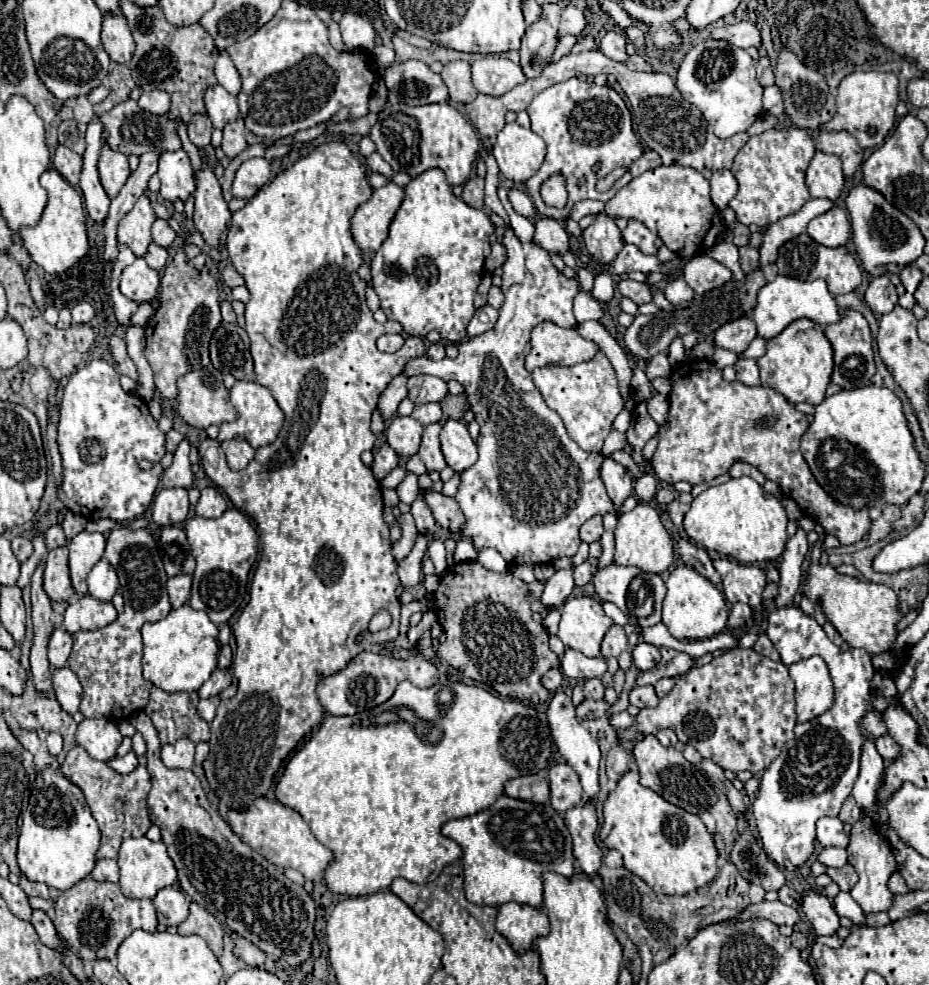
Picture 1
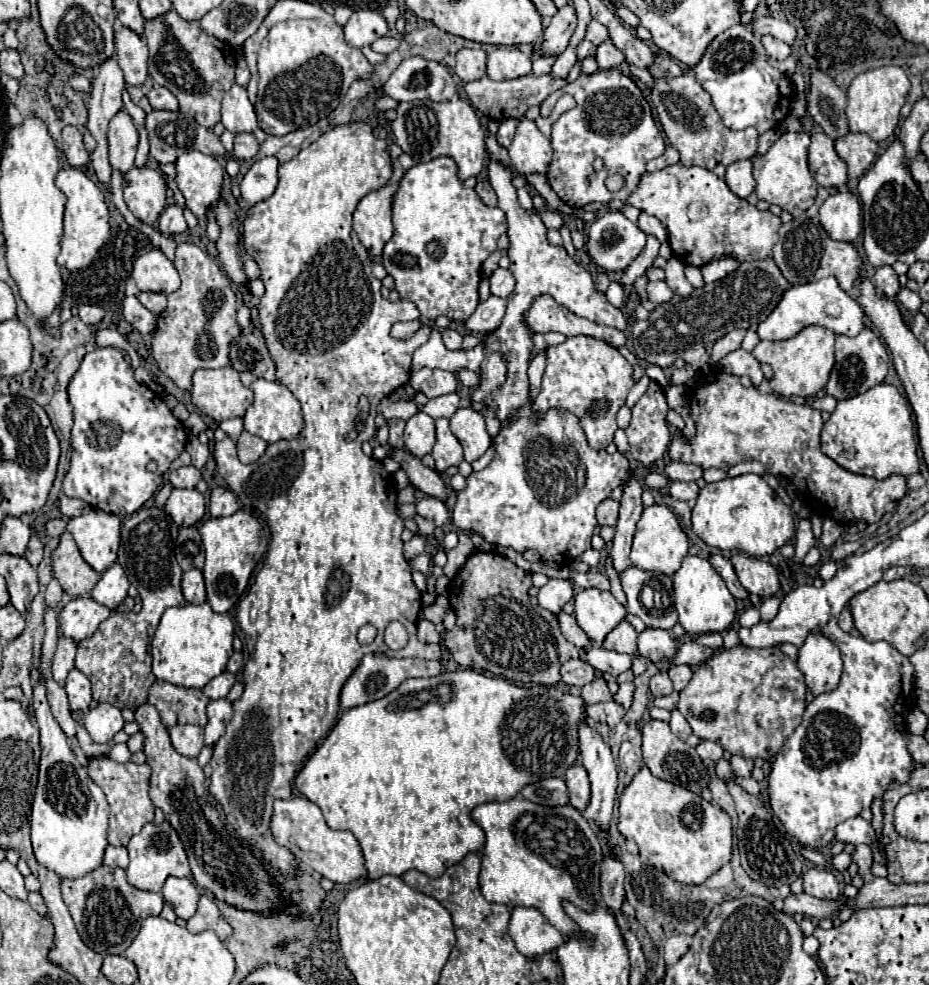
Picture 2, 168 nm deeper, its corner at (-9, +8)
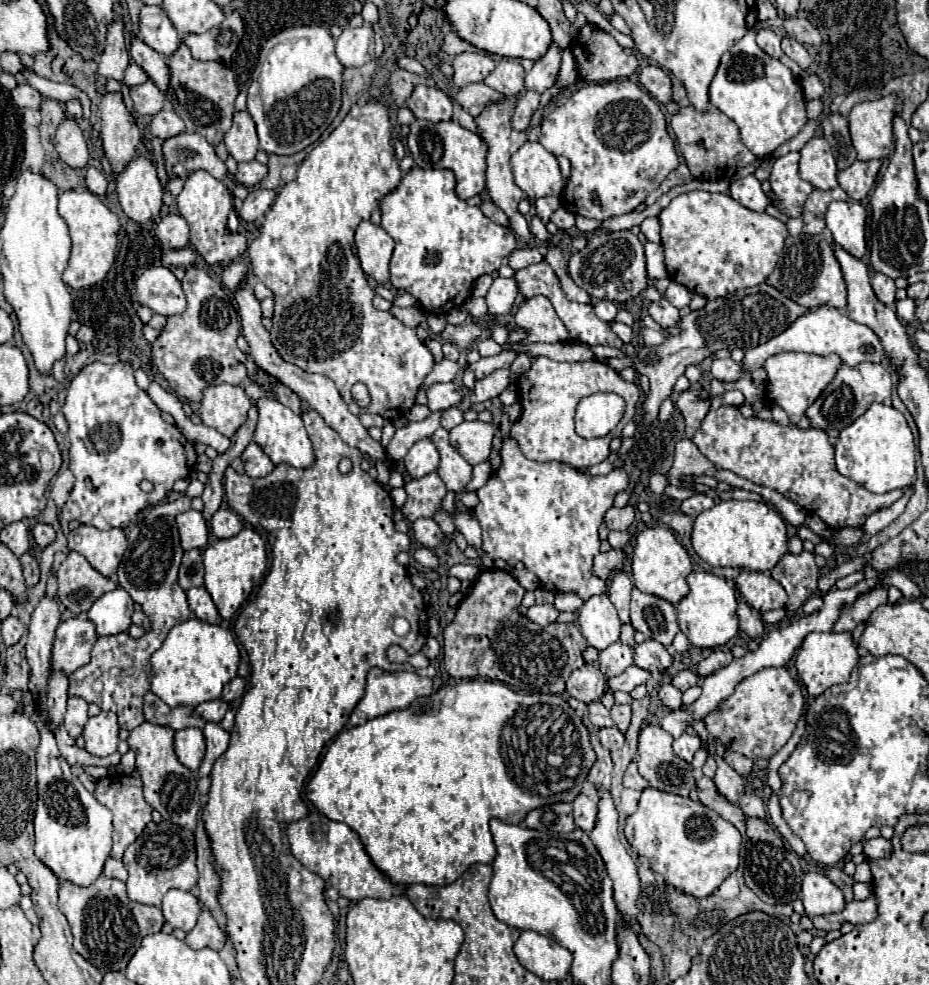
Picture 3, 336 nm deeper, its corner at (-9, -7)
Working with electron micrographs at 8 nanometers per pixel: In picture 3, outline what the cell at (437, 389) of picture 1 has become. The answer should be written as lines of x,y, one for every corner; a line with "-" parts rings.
447,382
447,384
433,384
431,388
427,388
427,400
429,400
429,410
437,412
437,410
447,410
455,404
461,402
461,388
455,382

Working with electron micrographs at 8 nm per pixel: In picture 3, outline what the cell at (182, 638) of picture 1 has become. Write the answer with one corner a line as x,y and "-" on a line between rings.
191,618
177,624
167,634
163,646
151,656
153,680
151,692
167,706
199,706
201,702
221,696
223,686
237,676
239,650
233,634
227,628

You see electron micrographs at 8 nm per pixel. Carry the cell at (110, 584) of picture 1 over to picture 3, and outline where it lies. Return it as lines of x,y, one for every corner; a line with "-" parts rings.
119,586
111,592
105,592
101,598
97,598
87,614
93,620
99,636
127,632
133,616
133,600

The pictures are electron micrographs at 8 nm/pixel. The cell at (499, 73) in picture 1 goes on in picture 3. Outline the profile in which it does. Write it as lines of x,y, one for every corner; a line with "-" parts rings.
503,58
487,76
485,84
507,96
517,96
525,88
525,70
513,58

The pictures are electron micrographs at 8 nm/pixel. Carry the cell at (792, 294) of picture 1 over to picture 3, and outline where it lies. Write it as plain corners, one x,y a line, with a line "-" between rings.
823,304
819,308
811,308
803,316
799,316
785,332
781,332
779,336
771,338
763,346
757,346
757,348
747,350
747,354
745,354
745,366
751,372
751,370
763,366
763,362
769,356
783,354
783,352
811,352
811,354
819,354
819,356
825,356
825,354
835,352
849,366
855,366
861,360
881,362
883,366
887,366
887,356
885,356
885,352
881,348
879,338
873,334
873,330
867,328
867,326
863,326
863,324
857,324
857,322
849,320
837,308
831,308
827,304

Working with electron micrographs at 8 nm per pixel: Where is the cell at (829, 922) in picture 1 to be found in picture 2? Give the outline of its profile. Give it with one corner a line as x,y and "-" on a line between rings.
815,867
803,873
803,889
805,893
819,899
837,899
841,895
835,875
827,869
815,869

